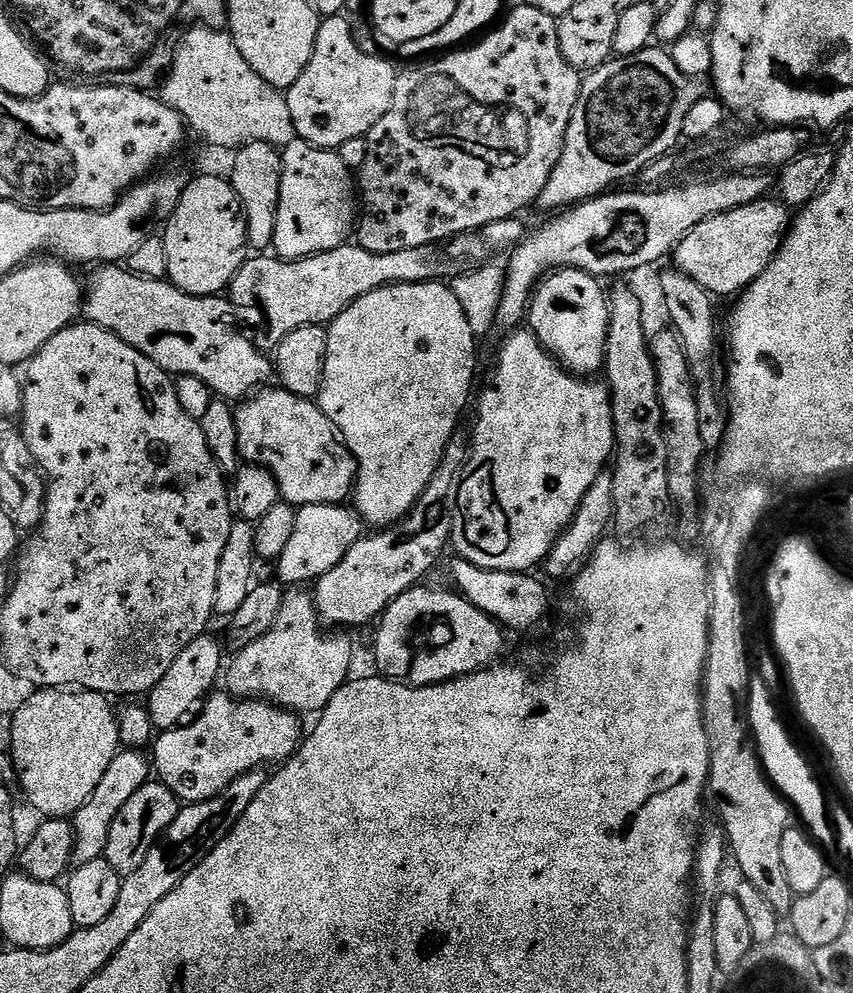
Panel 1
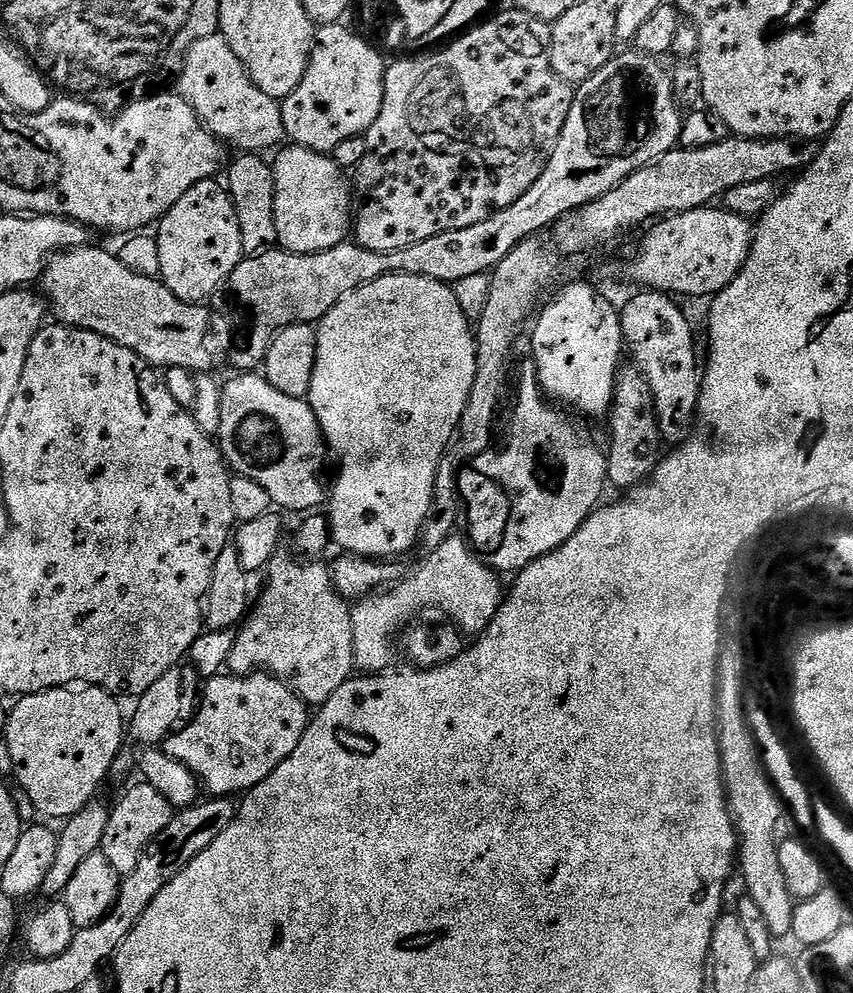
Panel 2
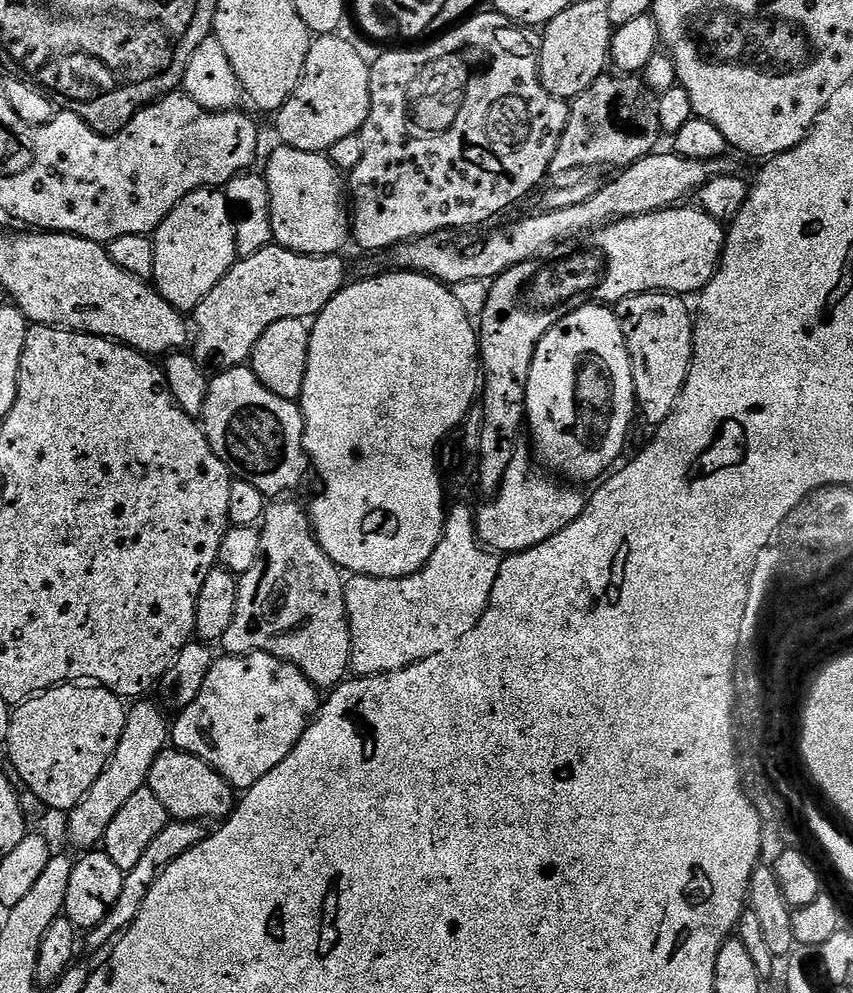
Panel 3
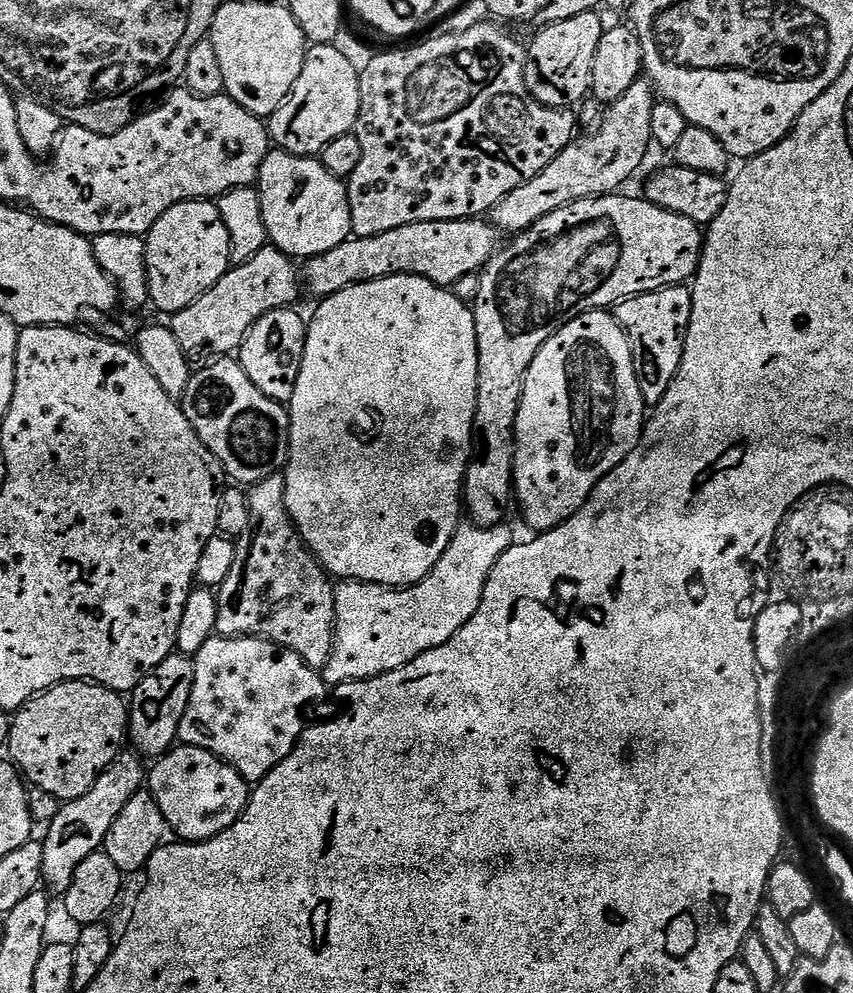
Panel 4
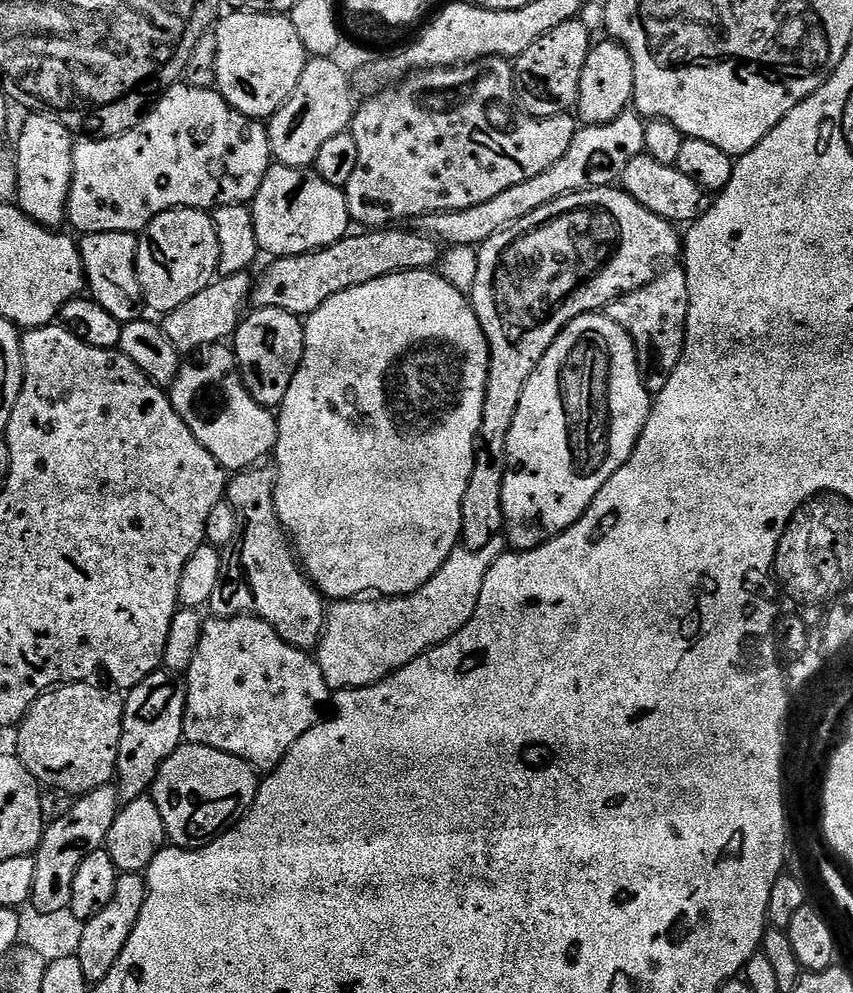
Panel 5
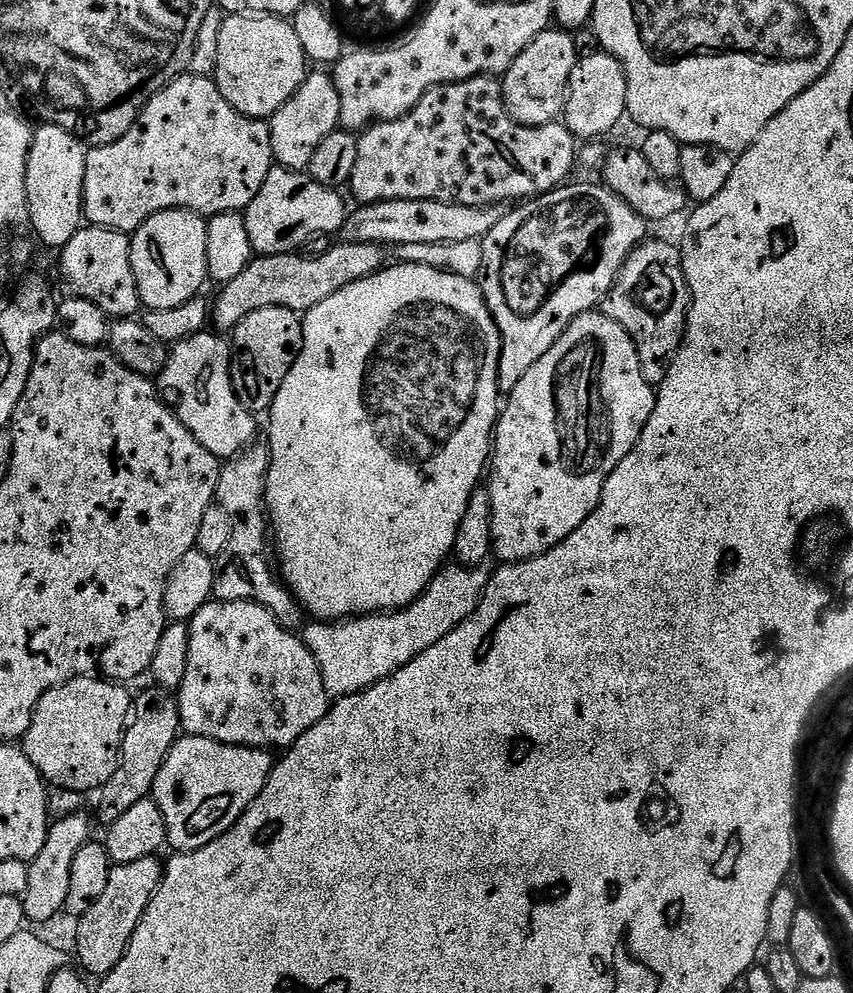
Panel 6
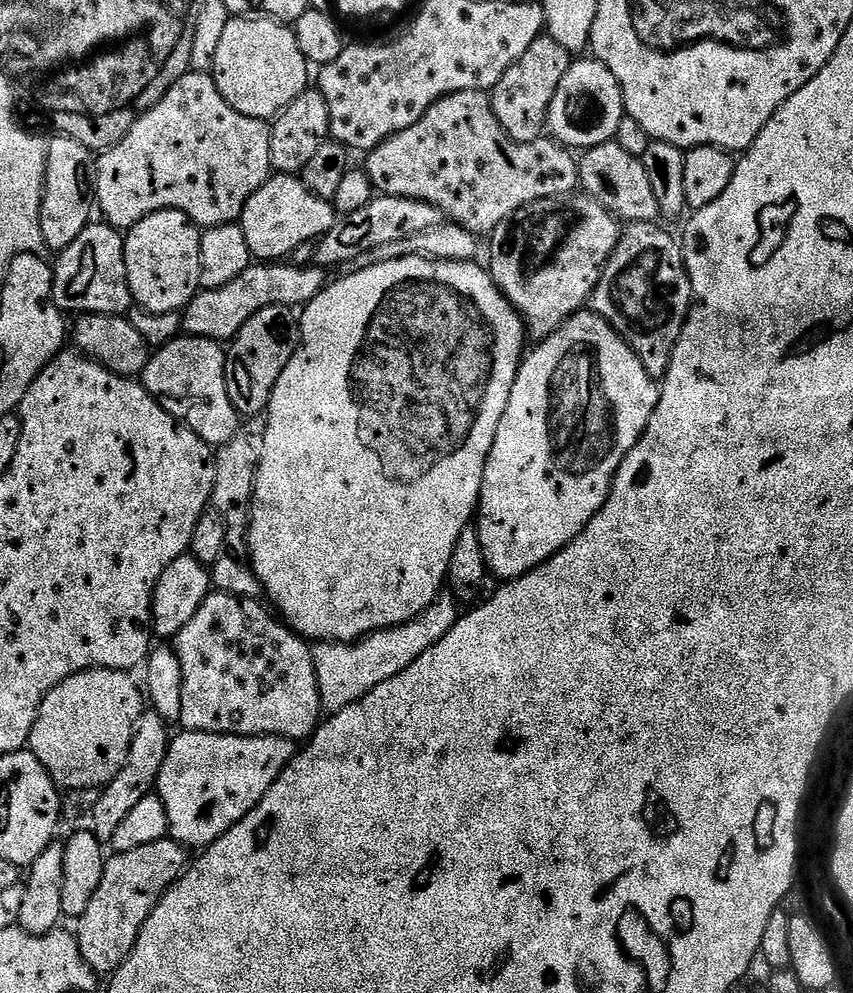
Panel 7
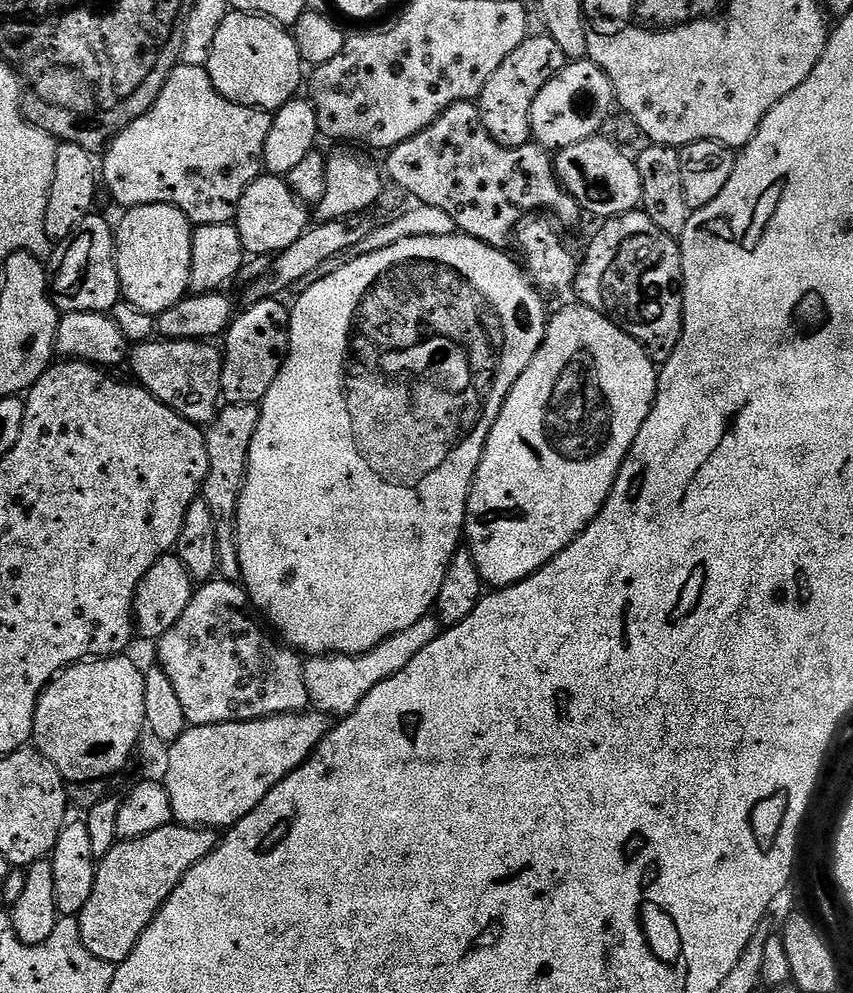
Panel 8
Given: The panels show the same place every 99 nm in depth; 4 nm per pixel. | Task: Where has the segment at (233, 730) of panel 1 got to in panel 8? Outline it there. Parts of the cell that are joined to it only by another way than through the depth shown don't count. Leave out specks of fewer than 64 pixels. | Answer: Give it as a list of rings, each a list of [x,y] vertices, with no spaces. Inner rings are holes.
[[[213,578],[201,583],[193,591],[190,606],[186,606],[182,618],[178,618],[178,622],[174,622],[174,626],[170,626],[170,630],[166,630],[166,634],[160,637],[158,641],[158,647],[160,647],[159,667],[164,669],[166,678],[170,678],[170,683],[174,685],[174,694],[178,694],[178,702],[182,702],[182,714],[185,721],[192,726],[198,724],[229,724],[230,722],[242,722],[243,720],[261,720],[267,716],[283,716],[285,712],[305,711],[309,707],[308,687],[304,677],[304,660],[301,653],[281,642],[271,631],[268,631],[269,633],[264,632],[265,625],[263,623],[260,625],[255,620],[257,617],[254,615],[254,609],[248,599],[248,593],[244,591],[239,583],[231,584],[228,580],[220,579]]]

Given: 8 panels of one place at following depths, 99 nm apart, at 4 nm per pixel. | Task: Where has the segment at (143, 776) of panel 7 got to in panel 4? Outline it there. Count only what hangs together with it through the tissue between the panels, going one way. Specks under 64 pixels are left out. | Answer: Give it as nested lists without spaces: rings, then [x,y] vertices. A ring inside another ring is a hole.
[[[183,654],[167,656],[151,676],[147,676],[131,693],[130,711],[128,714],[128,730],[135,751],[141,757],[159,758],[177,743],[180,735],[182,714],[186,714],[186,706],[190,702],[190,694],[194,686],[195,659]]]

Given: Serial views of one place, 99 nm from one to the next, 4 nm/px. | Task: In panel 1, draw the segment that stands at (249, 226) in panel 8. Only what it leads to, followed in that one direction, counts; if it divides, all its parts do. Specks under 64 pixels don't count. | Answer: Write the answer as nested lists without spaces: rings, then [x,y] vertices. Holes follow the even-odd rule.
[[[299,138],[291,140],[282,150],[282,155],[284,161],[282,162],[282,190],[278,198],[278,226],[274,226],[274,238],[272,239],[272,248],[275,255],[281,260],[305,260],[308,256],[317,256],[326,250],[334,250],[349,243],[350,237],[358,224],[358,184],[354,179],[353,169],[348,168],[346,162],[342,162],[339,151],[330,148],[319,148],[313,144],[307,144]]]

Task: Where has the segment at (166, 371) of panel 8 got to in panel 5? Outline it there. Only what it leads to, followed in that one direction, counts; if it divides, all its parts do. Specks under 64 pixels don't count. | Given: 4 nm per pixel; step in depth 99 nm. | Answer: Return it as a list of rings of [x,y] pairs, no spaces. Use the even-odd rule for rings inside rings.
[[[221,342],[203,349],[193,360],[196,360],[193,364],[181,363],[180,372],[170,386],[170,395],[174,410],[184,419],[186,426],[190,426],[194,438],[198,438],[198,442],[202,442],[202,446],[206,446],[218,463],[232,474],[259,465],[263,456],[271,457],[276,447],[277,417],[273,409],[263,408],[254,402],[254,398],[250,398],[236,366],[235,351],[227,343]]]

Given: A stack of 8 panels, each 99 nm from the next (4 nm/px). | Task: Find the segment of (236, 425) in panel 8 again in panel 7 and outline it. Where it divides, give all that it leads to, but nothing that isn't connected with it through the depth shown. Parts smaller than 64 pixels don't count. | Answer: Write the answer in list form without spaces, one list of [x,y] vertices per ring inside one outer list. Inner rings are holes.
[[[248,418],[230,438],[230,442],[219,445],[215,453],[216,477],[212,491],[211,507],[222,518],[226,526],[226,549],[229,553],[247,553],[248,527],[252,521],[252,495],[256,485],[258,466],[262,462],[262,446],[266,438],[267,419]]]

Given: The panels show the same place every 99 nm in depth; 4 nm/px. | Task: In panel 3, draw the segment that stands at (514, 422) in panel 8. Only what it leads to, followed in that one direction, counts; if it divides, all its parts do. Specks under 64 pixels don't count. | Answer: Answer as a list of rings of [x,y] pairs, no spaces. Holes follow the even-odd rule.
[[[584,304],[578,310],[566,314],[566,318],[559,320],[545,334],[542,342],[538,342],[526,386],[524,415],[527,435],[528,432],[532,435],[531,447],[534,452],[536,447],[535,455],[538,460],[540,455],[539,463],[549,473],[568,482],[599,481],[617,463],[615,460],[623,454],[628,444],[628,431],[632,428],[632,419],[637,419],[638,409],[630,354],[620,320],[611,307]]]

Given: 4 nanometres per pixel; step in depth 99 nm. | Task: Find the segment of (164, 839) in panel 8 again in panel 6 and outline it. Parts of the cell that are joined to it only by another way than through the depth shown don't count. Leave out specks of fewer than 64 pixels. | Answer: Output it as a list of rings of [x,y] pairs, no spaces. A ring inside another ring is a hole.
[[[151,856],[138,858],[138,862],[113,866],[106,882],[106,891],[98,898],[98,902],[94,902],[94,906],[90,906],[90,910],[86,910],[84,916],[75,921],[76,956],[80,959],[79,967],[89,977],[108,976],[110,970],[122,962],[130,946],[130,938],[134,938],[158,886],[164,881],[164,864],[158,861],[156,856]]]

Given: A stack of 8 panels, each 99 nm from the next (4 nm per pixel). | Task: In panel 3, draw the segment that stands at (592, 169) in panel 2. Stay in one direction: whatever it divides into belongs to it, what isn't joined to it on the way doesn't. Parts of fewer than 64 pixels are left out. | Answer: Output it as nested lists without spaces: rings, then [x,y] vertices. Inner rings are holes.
[[[605,74],[571,101],[570,118],[558,142],[551,171],[572,172],[575,168],[623,170],[644,156],[652,155],[657,147],[656,139],[661,136],[656,100],[643,79],[636,74]],[[273,242],[270,247],[258,250],[258,254],[237,259],[222,282],[218,282],[191,313],[196,360],[212,370],[247,365],[254,346],[258,346],[258,338],[262,338],[274,322],[286,318],[307,321],[319,316],[330,298],[346,283],[342,257],[340,254],[303,256]]]

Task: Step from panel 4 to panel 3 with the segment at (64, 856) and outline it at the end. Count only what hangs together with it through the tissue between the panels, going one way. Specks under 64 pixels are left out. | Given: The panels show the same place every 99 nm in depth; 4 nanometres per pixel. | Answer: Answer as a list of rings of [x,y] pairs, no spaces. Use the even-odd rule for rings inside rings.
[[[144,698],[127,709],[124,718],[124,729],[122,730],[122,738],[118,742],[118,750],[114,750],[111,760],[102,770],[102,774],[98,778],[98,782],[94,782],[94,786],[90,786],[90,790],[77,802],[76,807],[67,813],[68,820],[68,840],[74,847],[79,850],[92,850],[103,841],[106,830],[110,826],[110,822],[114,822],[118,810],[122,810],[122,806],[126,806],[134,794],[138,794],[138,790],[146,787],[148,775],[154,766],[154,762],[160,757],[161,752],[165,751],[170,744],[170,716],[163,712],[156,704],[151,704],[151,699]]]

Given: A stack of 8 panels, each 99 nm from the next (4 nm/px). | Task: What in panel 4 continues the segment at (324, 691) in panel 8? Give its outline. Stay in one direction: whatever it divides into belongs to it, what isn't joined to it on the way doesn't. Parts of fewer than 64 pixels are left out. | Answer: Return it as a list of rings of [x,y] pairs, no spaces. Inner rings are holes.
[[[462,522],[456,527],[450,546],[446,546],[446,554],[438,558],[438,566],[422,582],[411,584],[409,588],[383,588],[377,584],[363,584],[357,580],[341,580],[334,587],[334,610],[336,611],[336,637],[328,665],[322,670],[325,684],[349,684],[359,680],[378,678],[382,674],[390,674],[390,670],[398,670],[414,658],[426,654],[426,650],[442,646],[474,618],[482,602],[482,590],[486,590],[486,582],[490,578],[490,570],[494,570],[494,562],[514,543],[512,532],[507,523],[496,528],[483,528],[471,522]]]

